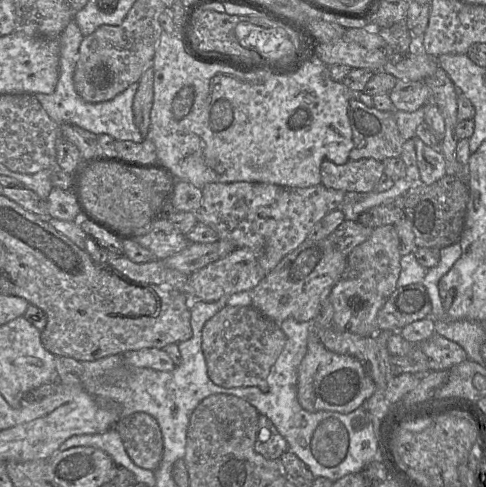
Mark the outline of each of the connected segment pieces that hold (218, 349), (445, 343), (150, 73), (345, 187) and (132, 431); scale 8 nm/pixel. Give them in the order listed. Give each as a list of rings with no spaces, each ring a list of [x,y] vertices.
[[[224,307],[202,330],[202,351],[207,373],[214,384],[224,388],[258,386],[268,391],[267,377],[286,344],[280,324],[253,307]]]
[[[438,334],[421,342],[421,350],[427,358],[429,371],[449,370],[467,360],[467,354],[460,345]]]
[[[152,66],[144,71],[138,84],[139,88],[133,101],[133,115],[134,122],[144,139],[147,138],[150,130],[150,114],[154,98],[154,70]]]
[[[349,159],[343,165],[326,160],[320,169],[322,185],[345,192],[373,192],[384,175],[382,161],[375,159]]]
[[[136,412],[121,417],[114,428],[136,465],[152,471],[159,467],[164,443],[160,426],[154,417],[145,412]]]

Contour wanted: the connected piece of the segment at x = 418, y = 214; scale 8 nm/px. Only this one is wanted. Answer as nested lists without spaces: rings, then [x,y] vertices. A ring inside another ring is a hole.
[[[445,175],[431,185],[411,188],[403,196],[403,210],[405,217],[411,222],[416,248],[442,249],[460,242],[469,201],[469,189],[465,179]]]

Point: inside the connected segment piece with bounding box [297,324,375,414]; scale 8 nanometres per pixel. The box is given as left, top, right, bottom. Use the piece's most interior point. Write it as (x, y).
(327, 381)

